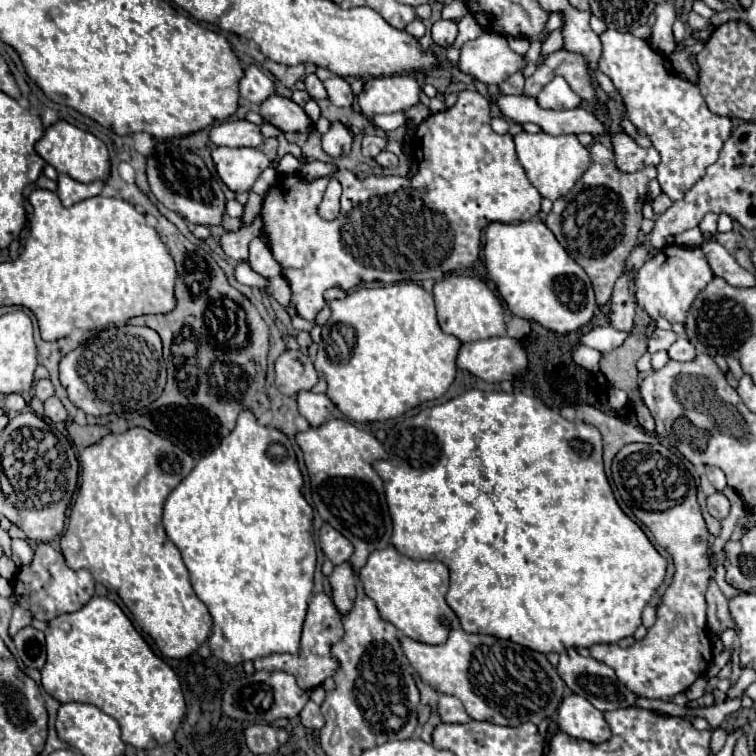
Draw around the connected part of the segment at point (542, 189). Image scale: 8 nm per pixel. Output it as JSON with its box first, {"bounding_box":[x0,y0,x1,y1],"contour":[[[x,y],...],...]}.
{"bounding_box":[516,132,590,200],"contour":[[[520,132],[516,138],[516,152],[518,152],[518,160],[522,164],[522,168],[526,170],[528,180],[532,182],[532,186],[548,200],[558,200],[560,196],[564,196],[574,182],[584,174],[584,170],[590,166],[590,152],[586,146],[582,146],[578,142],[578,138],[574,134],[560,134],[560,136],[552,136],[546,132],[538,132],[538,134],[526,134]]]}

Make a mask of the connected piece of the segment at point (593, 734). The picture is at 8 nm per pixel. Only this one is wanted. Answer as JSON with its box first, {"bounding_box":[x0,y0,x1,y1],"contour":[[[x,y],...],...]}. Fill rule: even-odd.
{"bounding_box":[558,694,612,744],"contour":[[[570,694],[562,700],[558,708],[558,726],[568,736],[582,738],[592,744],[606,742],[612,736],[604,714],[594,708],[586,698],[576,694]]]}

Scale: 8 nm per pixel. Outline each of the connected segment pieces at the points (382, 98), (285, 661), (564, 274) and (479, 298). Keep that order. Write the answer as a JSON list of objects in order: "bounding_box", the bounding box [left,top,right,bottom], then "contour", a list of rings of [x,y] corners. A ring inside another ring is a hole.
[{"bounding_box":[358,76,420,118],"contour":[[[384,76],[372,78],[364,84],[358,104],[366,118],[374,114],[406,112],[420,102],[420,84],[412,76]]]},{"bounding_box":[254,592,344,690],"contour":[[[320,592],[308,604],[308,616],[304,620],[300,652],[298,654],[272,654],[272,656],[258,658],[258,660],[254,660],[254,668],[256,670],[268,670],[268,672],[274,672],[274,670],[288,672],[296,678],[296,682],[302,690],[312,690],[312,688],[320,686],[324,682],[324,678],[332,676],[334,670],[338,668],[338,662],[330,654],[330,646],[334,642],[338,642],[342,636],[344,636],[344,628],[342,628],[340,614],[338,614],[332,598],[326,596],[324,592]]]},{"bounding_box":[484,220,596,334],"contour":[[[542,220],[490,224],[486,228],[484,260],[488,278],[496,284],[512,316],[538,322],[558,334],[578,330],[592,320],[596,310],[592,282]]]},{"bounding_box":[432,274,506,342],"contour":[[[450,274],[434,284],[432,294],[436,302],[436,314],[438,314],[440,328],[446,334],[456,336],[460,342],[474,342],[480,338],[506,334],[504,308],[500,300],[494,296],[494,292],[480,278]]]}]

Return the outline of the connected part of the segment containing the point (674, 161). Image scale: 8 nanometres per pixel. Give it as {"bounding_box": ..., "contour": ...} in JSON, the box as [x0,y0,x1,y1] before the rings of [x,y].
{"bounding_box":[598,30,732,200],"contour":[[[606,30],[602,36],[602,58],[598,70],[606,74],[616,86],[628,120],[642,130],[652,146],[660,152],[658,182],[670,200],[680,200],[706,174],[706,168],[718,160],[722,144],[732,132],[730,118],[722,118],[706,106],[696,84],[674,76],[668,68],[666,56],[656,52],[646,40],[616,30]]]}

